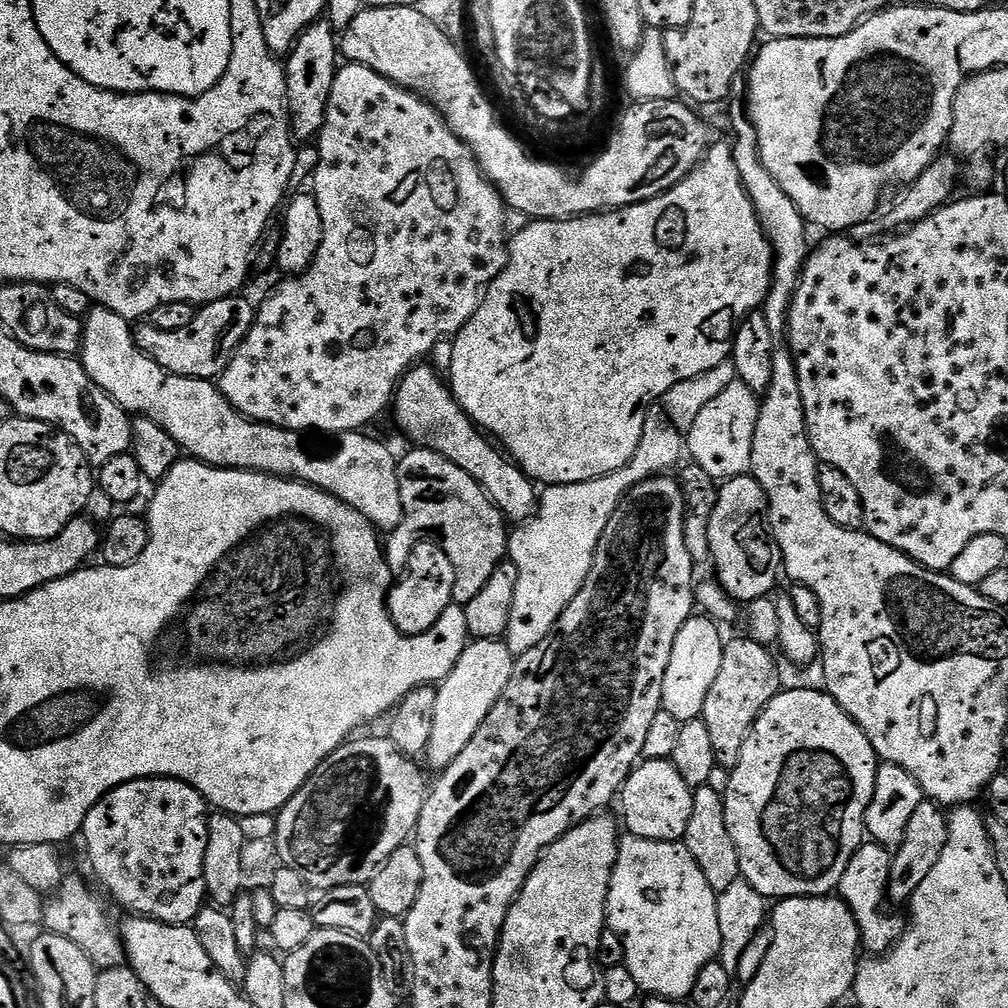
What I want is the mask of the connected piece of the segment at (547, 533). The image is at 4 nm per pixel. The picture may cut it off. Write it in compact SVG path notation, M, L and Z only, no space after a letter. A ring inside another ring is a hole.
M652 406L646 411L638 450L634 450L634 458L630 458L622 470L614 470L614 474L590 482L550 484L539 493L536 515L513 527L508 537L507 559L518 566L519 576L506 633L506 643L513 656L526 654L526 650L534 650L538 642L548 639L566 606L574 602L578 590L582 590L586 578L592 573L594 554L602 534L624 495L635 484L646 482L652 476L671 473L685 452L685 433L670 422L666 410Z

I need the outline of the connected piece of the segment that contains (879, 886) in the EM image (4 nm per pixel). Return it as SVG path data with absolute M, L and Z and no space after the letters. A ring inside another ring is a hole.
M865 842L850 858L850 866L846 866L846 874L842 874L838 889L839 899L854 914L854 922L860 931L860 942L863 951L868 954L889 952L902 938L906 927L903 915L895 916L892 912L884 912L888 899L888 883L893 853L875 842Z

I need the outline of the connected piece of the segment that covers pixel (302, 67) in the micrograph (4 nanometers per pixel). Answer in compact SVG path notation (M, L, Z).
M317 22L309 26L286 57L286 107L288 126L297 141L312 142L324 129L330 90L338 71L338 36L331 24Z

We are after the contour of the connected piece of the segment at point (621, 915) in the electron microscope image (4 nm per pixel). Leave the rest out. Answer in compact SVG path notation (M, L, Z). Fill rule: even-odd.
M625 835L618 846L616 865L608 891L606 924L618 933L624 947L624 967L630 970L641 993L665 996L667 1000L687 1001L694 982L711 960L717 959L722 946L722 930L718 922L717 893L706 882L702 866L694 862L694 854L682 842L654 842L646 838Z

